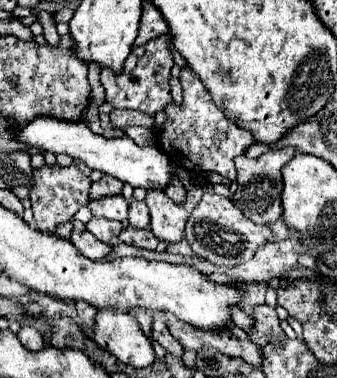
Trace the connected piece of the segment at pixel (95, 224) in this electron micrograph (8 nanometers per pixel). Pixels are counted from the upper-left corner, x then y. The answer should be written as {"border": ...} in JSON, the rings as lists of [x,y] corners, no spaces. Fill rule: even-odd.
{"border":[[[92,218],[86,224],[86,230],[92,232],[100,242],[110,242],[112,238],[118,236],[118,232],[122,230],[122,222],[110,222],[106,218]]]}

